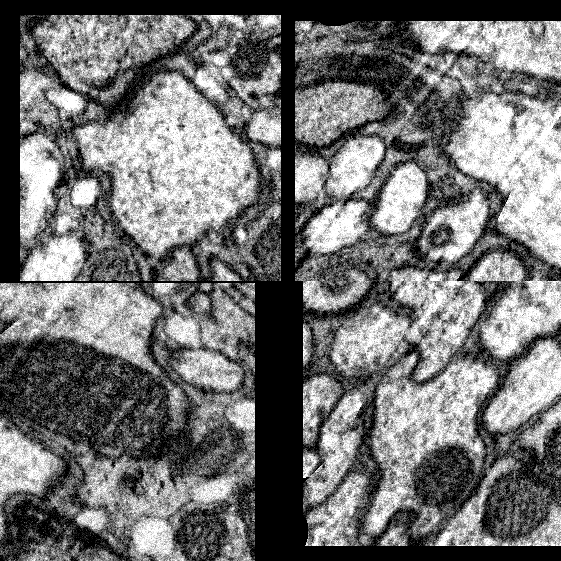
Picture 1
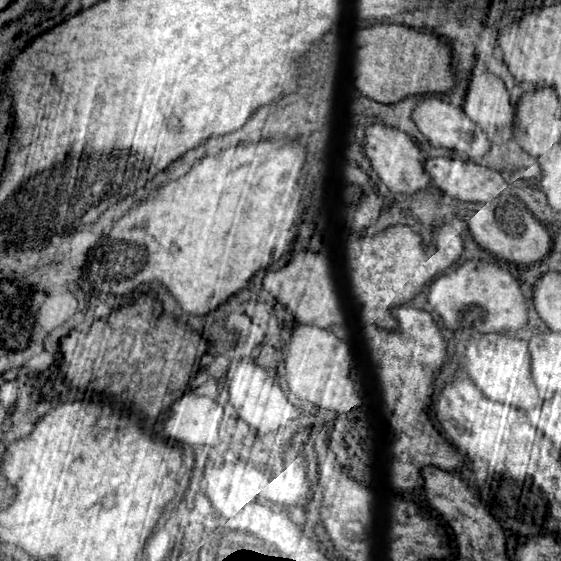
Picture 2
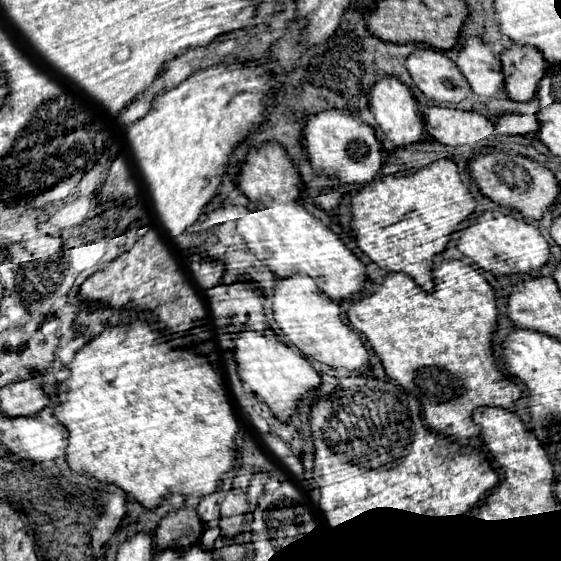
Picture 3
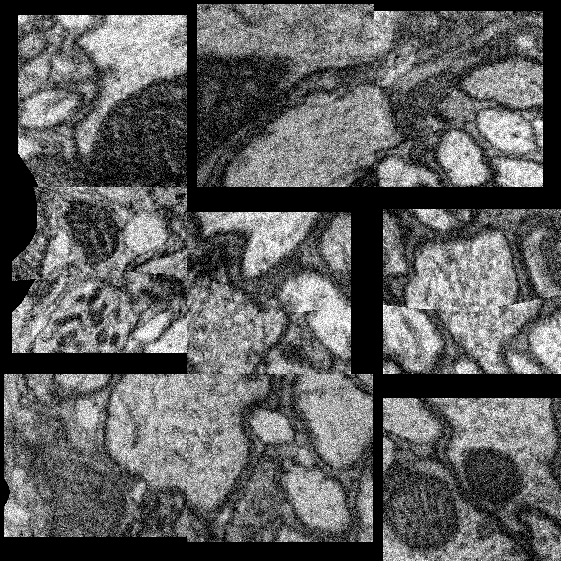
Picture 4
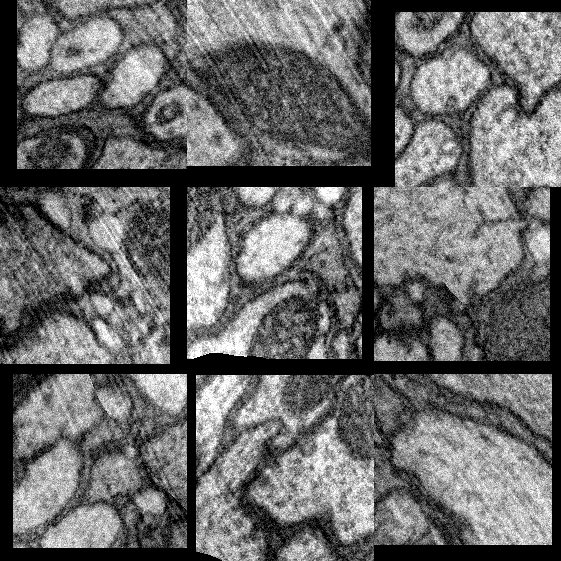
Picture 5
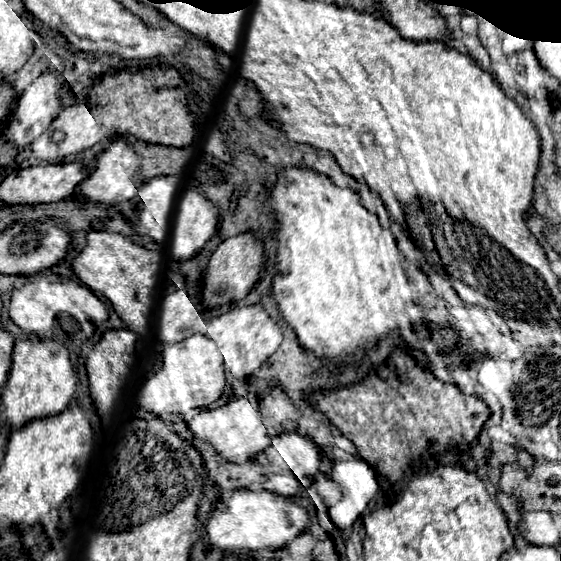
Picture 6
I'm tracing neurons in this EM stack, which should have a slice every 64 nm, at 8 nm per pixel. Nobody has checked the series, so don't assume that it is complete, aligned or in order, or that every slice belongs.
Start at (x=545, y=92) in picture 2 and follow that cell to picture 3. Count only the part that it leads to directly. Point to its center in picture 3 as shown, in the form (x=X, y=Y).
(x=524, y=67)

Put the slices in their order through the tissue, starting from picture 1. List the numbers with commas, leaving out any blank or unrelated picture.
1, 4, 5, 3, 6, 2

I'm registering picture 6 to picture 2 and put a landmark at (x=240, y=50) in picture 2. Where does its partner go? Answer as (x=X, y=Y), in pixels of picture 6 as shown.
(x=347, y=108)

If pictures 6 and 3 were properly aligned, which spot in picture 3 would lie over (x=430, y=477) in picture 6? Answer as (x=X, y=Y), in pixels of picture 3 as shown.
(x=128, y=347)

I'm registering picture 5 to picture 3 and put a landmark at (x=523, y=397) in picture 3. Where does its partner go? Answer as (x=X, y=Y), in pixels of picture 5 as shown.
(x=240, y=417)

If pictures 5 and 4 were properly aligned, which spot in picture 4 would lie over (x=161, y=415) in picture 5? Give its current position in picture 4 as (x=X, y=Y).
(x=247, y=290)

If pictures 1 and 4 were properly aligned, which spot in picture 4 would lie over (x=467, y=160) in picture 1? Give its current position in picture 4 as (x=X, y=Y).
(x=402, y=134)

